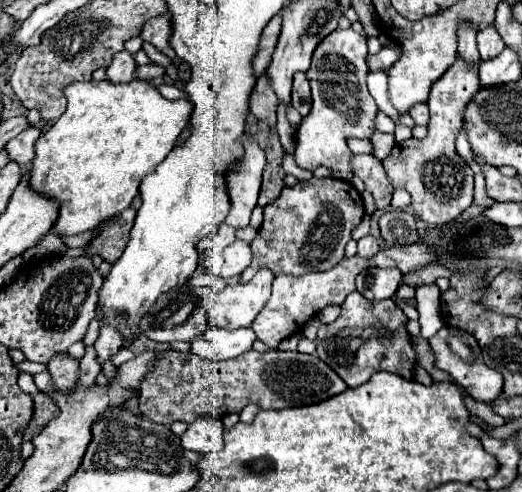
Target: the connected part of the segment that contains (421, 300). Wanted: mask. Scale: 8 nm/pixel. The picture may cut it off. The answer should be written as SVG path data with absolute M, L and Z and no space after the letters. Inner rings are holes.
M421 285L415 289L415 301L417 301L417 313L419 313L419 325L421 325L421 337L431 339L445 323L441 319L441 305L439 305L439 287L433 285Z

